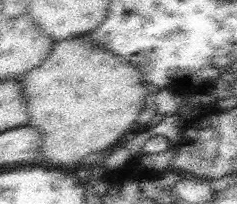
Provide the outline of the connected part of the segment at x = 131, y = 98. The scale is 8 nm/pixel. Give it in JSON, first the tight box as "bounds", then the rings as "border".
{"bounds":[20,33,152,166],"border":[[[90,33],[55,42],[51,54],[36,69],[24,74],[20,80],[28,106],[28,122],[42,134],[41,156],[51,166],[76,166],[85,162],[93,152],[108,153],[119,140],[135,126],[144,109],[145,96],[152,90],[141,71],[125,58],[105,49],[90,39]]]}

